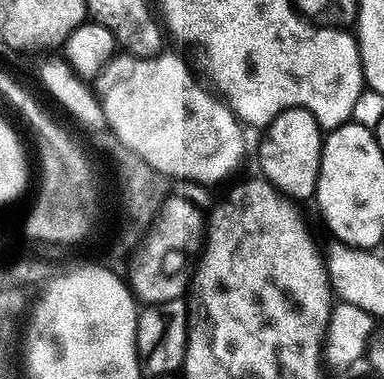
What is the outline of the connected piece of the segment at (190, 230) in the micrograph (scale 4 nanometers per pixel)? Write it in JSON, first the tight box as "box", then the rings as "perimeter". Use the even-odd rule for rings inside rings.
{"box":[126,194,206,304],"perimeter":[[[169,194],[160,206],[152,223],[144,233],[131,256],[132,264],[128,267],[126,282],[132,289],[133,296],[141,304],[165,303],[181,298],[185,294],[187,286],[186,275],[183,275],[184,265],[192,255],[188,247],[196,244],[196,236],[202,233],[206,227],[205,216],[196,219],[196,213],[200,209],[183,200],[182,197]]]}

